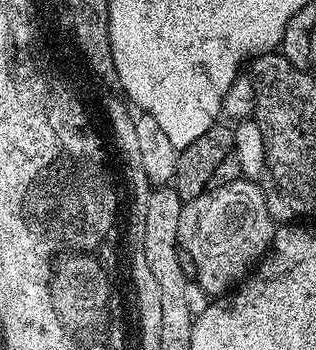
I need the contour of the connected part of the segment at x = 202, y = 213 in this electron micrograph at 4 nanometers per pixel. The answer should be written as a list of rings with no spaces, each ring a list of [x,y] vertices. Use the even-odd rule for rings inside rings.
[[[242,178],[230,182],[227,186],[207,189],[197,198],[186,201],[181,210],[179,246],[189,264],[191,259],[191,264],[195,267],[194,283],[196,280],[200,290],[208,292],[208,297],[211,298],[218,298],[232,291],[267,255],[267,249],[271,247],[271,240],[275,237],[276,227],[276,222],[271,219],[266,208],[265,194],[254,180]]]

